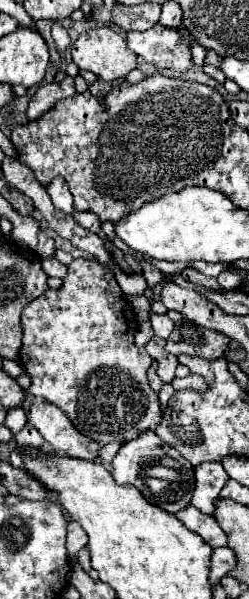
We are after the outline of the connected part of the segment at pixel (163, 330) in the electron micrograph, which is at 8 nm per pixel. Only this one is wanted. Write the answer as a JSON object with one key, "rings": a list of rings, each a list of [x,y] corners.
{"rings":[[[150,314],[150,322],[156,336],[167,339],[175,323],[166,315]]]}

